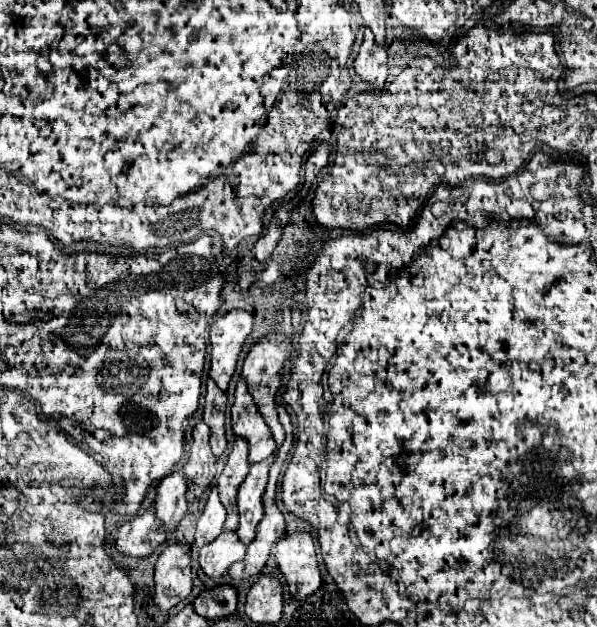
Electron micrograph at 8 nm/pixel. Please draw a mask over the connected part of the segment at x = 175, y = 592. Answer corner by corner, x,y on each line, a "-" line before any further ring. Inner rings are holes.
169,544
155,564
155,604
163,610
177,606
191,592
191,558
185,546

